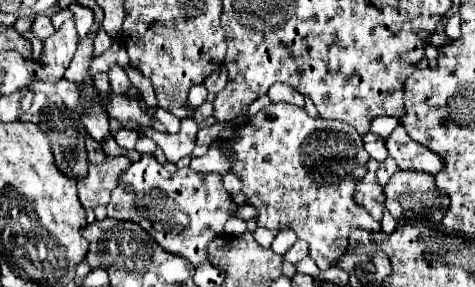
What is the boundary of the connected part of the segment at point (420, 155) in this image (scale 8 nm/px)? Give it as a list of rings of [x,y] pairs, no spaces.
[[[401,125],[387,139],[387,151],[397,161],[399,169],[425,169],[427,173],[437,175],[445,163],[441,155],[413,141]]]

